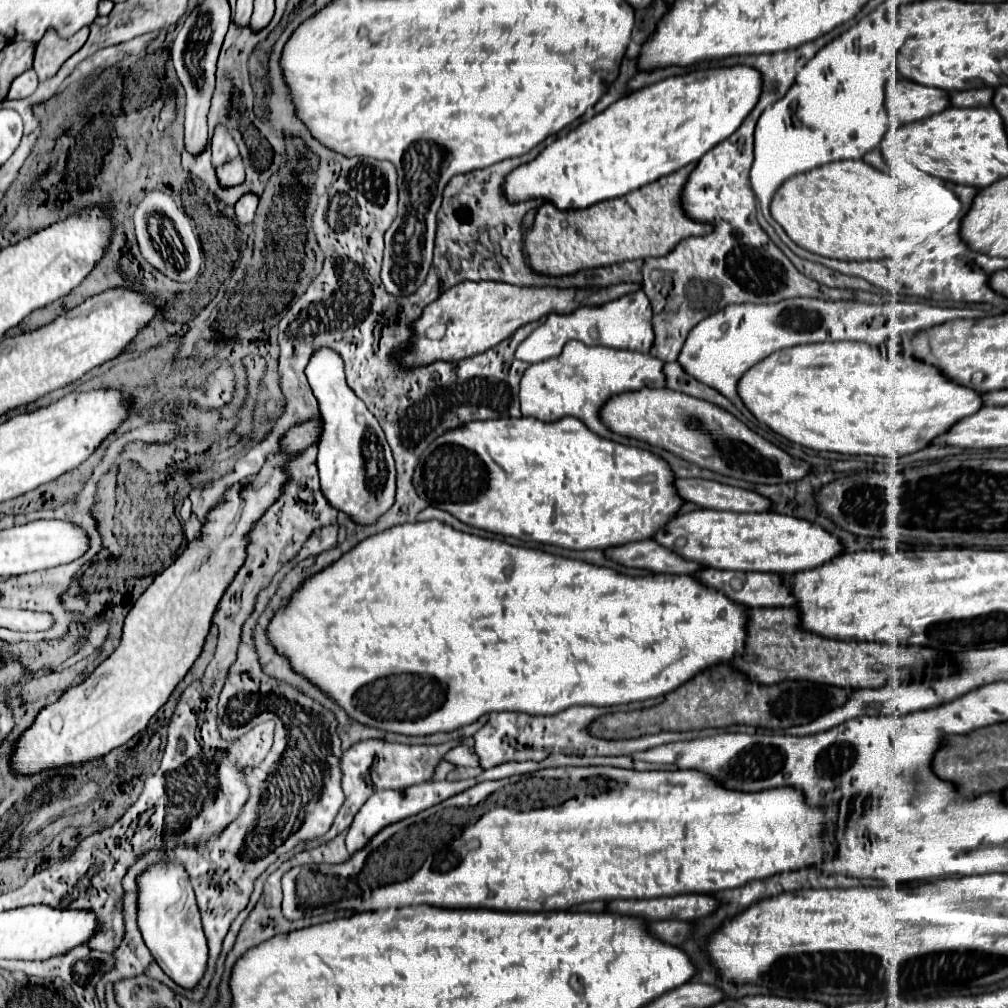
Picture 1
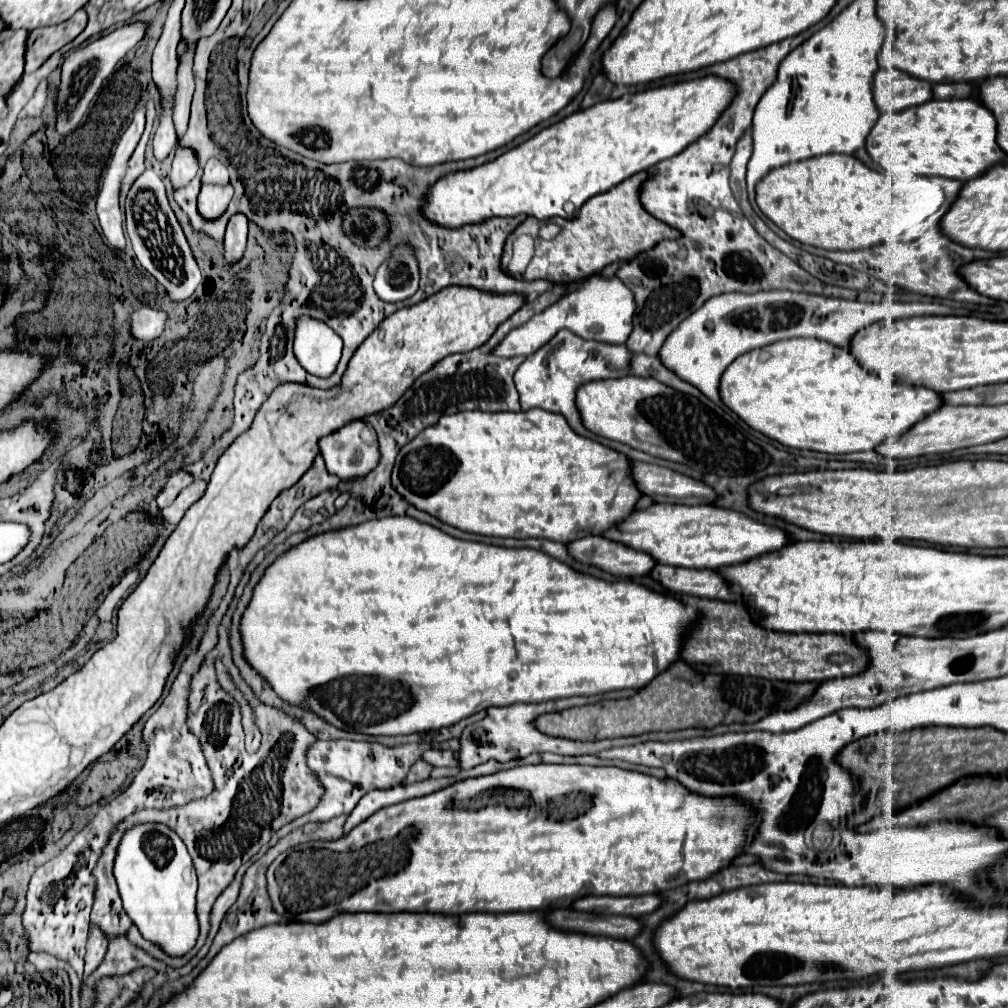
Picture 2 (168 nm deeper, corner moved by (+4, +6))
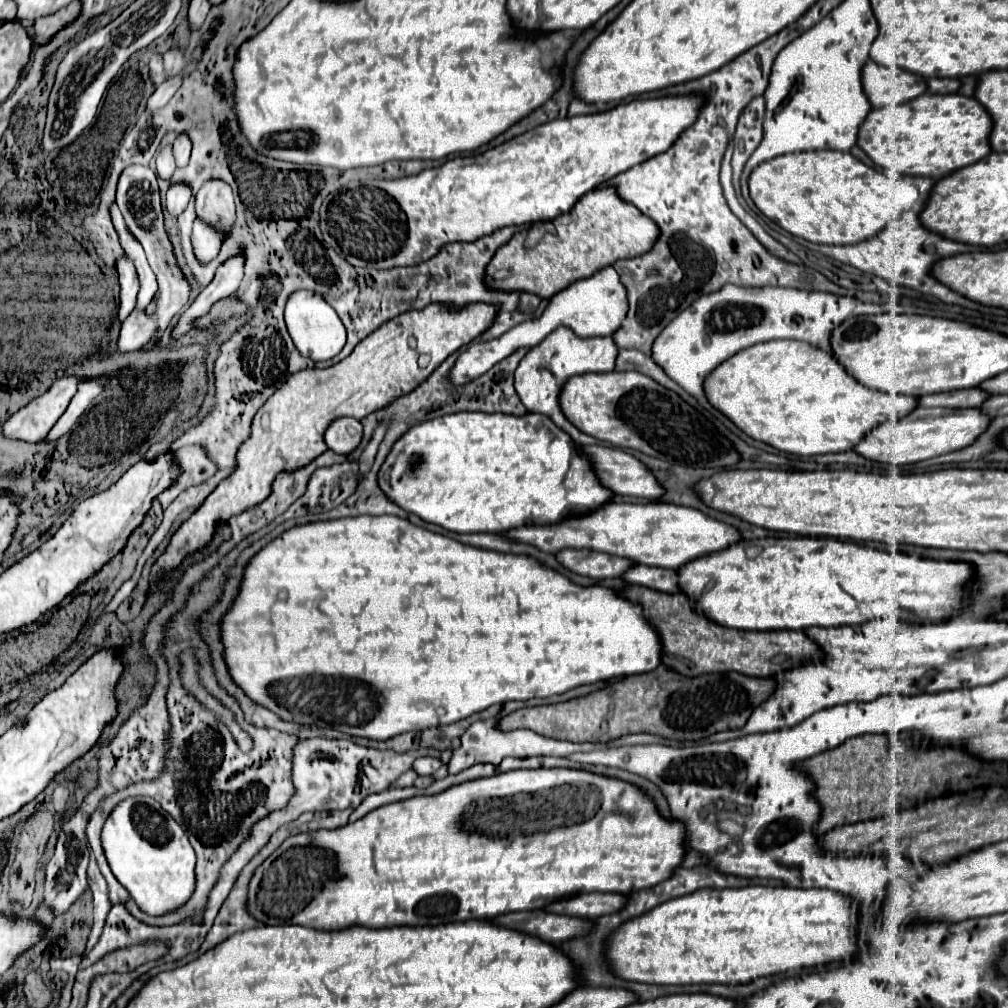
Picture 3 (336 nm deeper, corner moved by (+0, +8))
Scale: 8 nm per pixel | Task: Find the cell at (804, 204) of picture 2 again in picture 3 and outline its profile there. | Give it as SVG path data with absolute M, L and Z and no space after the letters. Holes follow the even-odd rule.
M797 152L783 154L769 162L759 164L749 176L749 194L757 208L777 222L789 234L815 244L855 244L879 234L887 222L897 220L903 212L911 210L919 202L919 188L915 178L909 182L903 178L889 178L871 166L865 166L849 152Z

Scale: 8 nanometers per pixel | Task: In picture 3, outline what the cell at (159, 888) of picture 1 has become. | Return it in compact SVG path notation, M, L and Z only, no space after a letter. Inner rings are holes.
M137 796L121 802L107 818L101 840L111 872L141 912L149 916L171 914L195 892L193 846L183 828L153 798Z

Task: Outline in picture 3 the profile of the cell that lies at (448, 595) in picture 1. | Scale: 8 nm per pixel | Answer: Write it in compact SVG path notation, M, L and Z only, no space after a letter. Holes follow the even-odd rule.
M399 516L339 518L295 526L283 532L249 562L239 596L233 602L233 608L225 614L221 632L229 672L253 702L267 706L271 712L291 722L315 724L321 728L329 726L351 736L373 740L387 740L403 732L419 732L433 726L453 724L493 704L503 704L509 700L549 698L569 692L577 686L645 674L661 664L663 654L663 648L659 646L659 634L647 626L643 610L639 610L639 606L631 606L631 602L623 602L623 598L615 598L615 590L605 586L585 588L573 584L567 576L541 564L533 556L501 554L495 550L459 544L457 540L423 530Z

